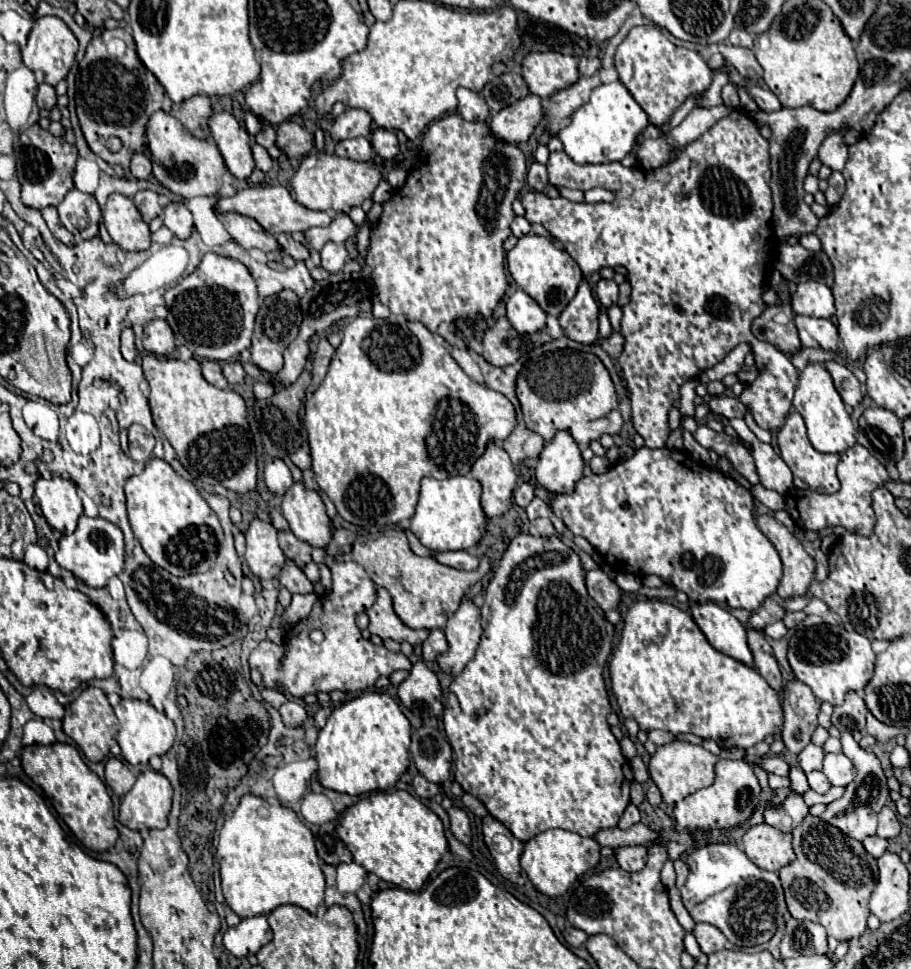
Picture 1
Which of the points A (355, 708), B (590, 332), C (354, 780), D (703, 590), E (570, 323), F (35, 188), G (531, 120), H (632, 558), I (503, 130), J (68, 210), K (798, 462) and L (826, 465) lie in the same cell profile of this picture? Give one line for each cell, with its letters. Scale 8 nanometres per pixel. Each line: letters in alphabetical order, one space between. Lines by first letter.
A C
B E
D H
F
G I
J
K L

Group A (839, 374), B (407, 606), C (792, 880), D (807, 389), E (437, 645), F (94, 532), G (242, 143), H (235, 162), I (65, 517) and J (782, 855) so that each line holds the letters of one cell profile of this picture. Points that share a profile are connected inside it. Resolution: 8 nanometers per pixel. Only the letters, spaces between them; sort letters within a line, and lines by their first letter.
A
B
C
D
E
F
G H
I
J

